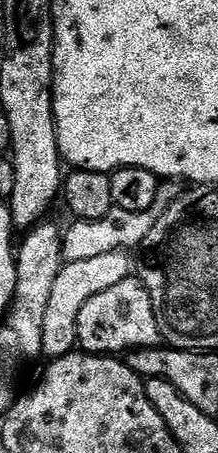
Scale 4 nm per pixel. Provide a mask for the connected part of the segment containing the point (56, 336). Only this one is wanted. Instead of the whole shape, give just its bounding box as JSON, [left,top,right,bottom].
[43,251,132,360]

